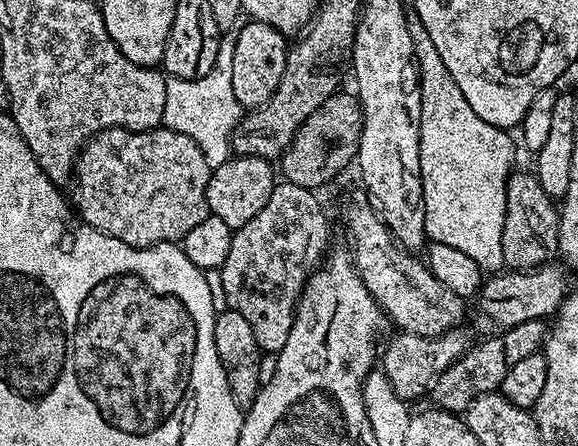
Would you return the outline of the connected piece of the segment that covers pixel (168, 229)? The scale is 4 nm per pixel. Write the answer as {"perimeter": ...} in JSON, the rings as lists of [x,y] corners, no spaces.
{"perimeter":[[[164,125],[152,131],[129,131],[125,127],[107,127],[104,131],[98,131],[96,134],[90,135],[77,156],[75,170],[71,175],[71,180],[73,179],[71,203],[76,214],[84,222],[92,225],[96,231],[102,231],[103,234],[115,237],[132,247],[155,247],[159,243],[172,243],[184,239],[185,235],[191,233],[191,229],[195,229],[195,225],[199,225],[199,221],[203,221],[206,215],[209,214],[207,185],[209,184],[210,170],[209,162],[203,157],[199,145],[195,145],[195,141],[191,141],[191,137],[187,137],[178,131],[171,131]]]}

